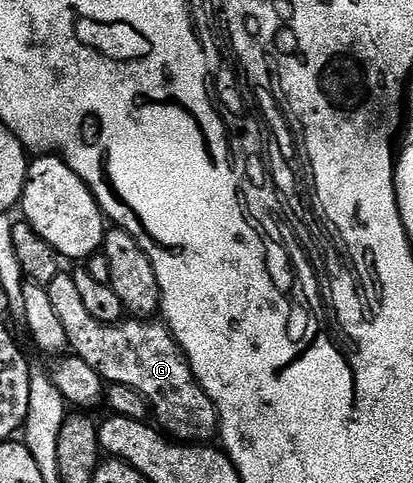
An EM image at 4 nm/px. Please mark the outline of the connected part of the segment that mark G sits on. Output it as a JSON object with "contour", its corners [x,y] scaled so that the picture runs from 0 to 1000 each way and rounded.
{"contour":[[[165,565],[131,573],[131,582],[121,582],[114,598],[121,607],[121,623],[131,631],[131,648],[140,648],[140,658],[150,663],[150,673],[160,681],[165,716],[182,741],[208,747],[208,756],[218,756],[218,764],[235,768],[254,795],[283,793],[332,810],[356,832],[373,861],[375,882],[400,903],[458,921],[494,921],[525,907],[533,867],[523,861],[518,830],[484,803],[484,791],[475,787],[453,739],[446,737],[433,710],[395,667],[341,665],[327,656],[303,658],[281,673],[228,665],[228,656],[218,656],[218,648],[208,648],[208,640],[199,634],[199,615],[189,615],[189,598],[179,590],[172,567]]]}

